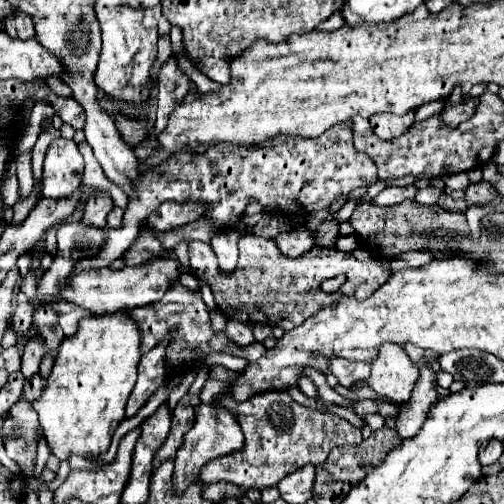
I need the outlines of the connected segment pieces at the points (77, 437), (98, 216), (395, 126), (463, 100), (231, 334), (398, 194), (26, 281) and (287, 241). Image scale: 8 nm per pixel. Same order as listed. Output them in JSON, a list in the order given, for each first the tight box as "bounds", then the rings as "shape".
[{"bounds":[33,311,141,461],"shape":[[[119,311],[115,315],[93,315],[89,319],[83,319],[79,323],[79,331],[73,337],[65,337],[59,349],[59,357],[47,377],[47,387],[33,405],[33,409],[39,415],[45,441],[59,461],[65,461],[71,455],[91,459],[109,449],[117,425],[125,419],[125,403],[129,399],[129,393],[135,387],[137,365],[141,359],[139,345],[139,327],[135,327],[135,323],[127,319],[125,311]]]},{"bounds":[83,191,115,227],"shape":[[[97,191],[95,197],[91,197],[85,205],[83,213],[83,223],[89,227],[105,227],[107,225],[107,215],[115,207],[111,195],[107,191]]]},{"bounds":[371,109,415,141],"shape":[[[411,109],[403,116],[391,113],[381,113],[371,116],[371,127],[379,139],[391,141],[395,137],[401,137],[415,121],[415,109]]]},{"bounds":[441,91,479,129],"shape":[[[455,91],[455,95],[447,97],[445,107],[441,111],[443,123],[455,129],[459,123],[471,119],[471,115],[475,113],[477,103],[479,103],[479,97],[461,97],[459,91]]]},{"bounds":[225,319,255,347],"shape":[[[229,319],[225,333],[227,333],[227,337],[229,337],[233,343],[237,343],[237,345],[241,345],[241,347],[251,345],[251,343],[255,341],[251,327],[245,325],[245,323],[239,323],[239,321],[231,321],[231,319]]]},{"bounds":[371,185,417,207],"shape":[[[409,185],[409,187],[387,187],[375,199],[371,199],[371,203],[379,205],[379,207],[387,207],[387,205],[395,205],[395,203],[405,201],[405,199],[413,199],[415,193],[417,193],[415,185]]]},{"bounds":[20,269,36,299],"shape":[[[30,269],[27,275],[22,278],[20,290],[23,291],[30,299],[36,299],[36,276],[33,269]]]},{"bounds":[275,227,317,257],"shape":[[[297,227],[297,229],[281,233],[275,239],[275,243],[285,257],[299,257],[313,249],[313,237],[317,237],[317,235],[307,231],[307,227]]]}]

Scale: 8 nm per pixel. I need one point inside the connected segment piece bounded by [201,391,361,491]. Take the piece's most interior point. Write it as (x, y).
(281, 436)

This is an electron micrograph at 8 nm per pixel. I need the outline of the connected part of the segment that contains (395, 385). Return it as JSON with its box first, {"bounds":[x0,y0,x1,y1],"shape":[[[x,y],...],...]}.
{"bounds":[367,343,419,405],"shape":[[[387,343],[387,347],[379,349],[379,359],[371,367],[367,385],[373,387],[381,399],[403,405],[407,403],[417,377],[419,367],[407,357],[405,349],[391,347],[391,343]]]}

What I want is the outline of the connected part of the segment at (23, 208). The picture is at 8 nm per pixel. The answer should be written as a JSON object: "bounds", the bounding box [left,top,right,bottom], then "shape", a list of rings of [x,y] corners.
{"bounds":[11,181,42,225],"shape":[[[42,181],[41,183],[34,185],[31,195],[27,199],[19,201],[13,206],[14,215],[11,224],[18,225],[22,223],[30,211],[36,206],[38,201],[37,191],[38,189],[41,189],[42,185]]]}

